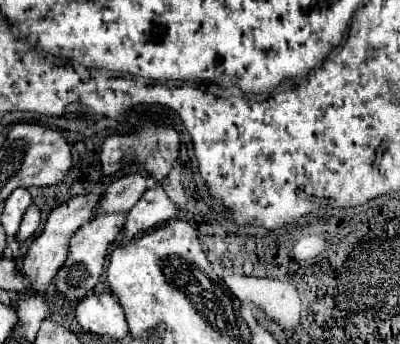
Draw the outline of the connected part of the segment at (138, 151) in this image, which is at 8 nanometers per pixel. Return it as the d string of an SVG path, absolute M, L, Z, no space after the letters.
M145 124L137 134L131 136L109 136L103 144L101 150L101 164L103 164L103 174L113 176L117 174L119 162L121 164L143 164L145 172L155 178L155 182L161 182L167 178L171 172L175 160L179 156L179 136L171 126L155 126L155 124Z

